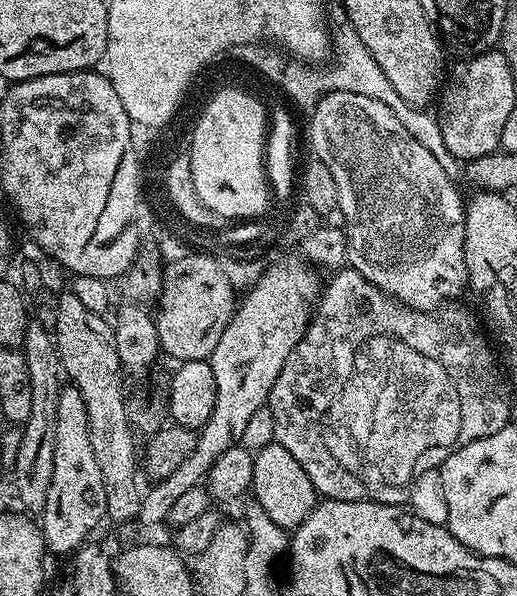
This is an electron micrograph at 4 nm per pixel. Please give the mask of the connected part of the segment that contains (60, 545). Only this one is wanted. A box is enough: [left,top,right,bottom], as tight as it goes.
[40,386,107,554]

